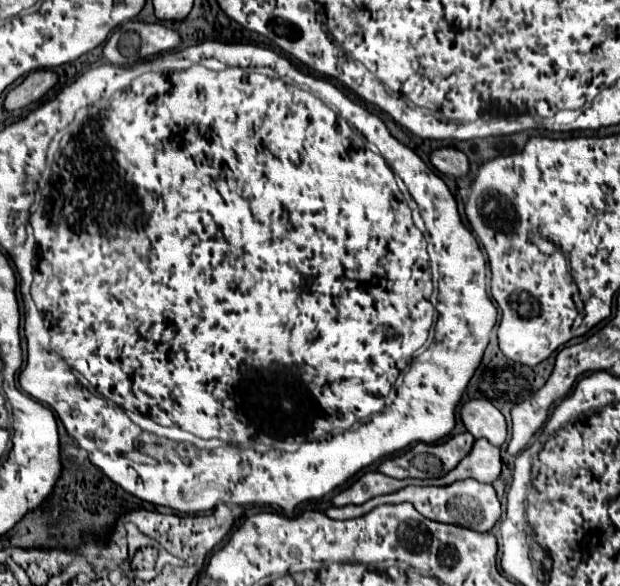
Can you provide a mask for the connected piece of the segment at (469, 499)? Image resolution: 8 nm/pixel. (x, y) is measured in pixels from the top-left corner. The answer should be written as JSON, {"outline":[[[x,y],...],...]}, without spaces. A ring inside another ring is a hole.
{"outline":[[[466,479],[466,481],[456,481],[448,487],[406,487],[406,489],[400,489],[396,493],[388,493],[388,495],[378,495],[374,499],[370,499],[368,503],[364,505],[346,505],[346,507],[330,507],[326,509],[326,515],[332,517],[332,519],[354,519],[354,517],[362,517],[364,513],[372,511],[374,507],[382,505],[382,503],[412,503],[414,509],[418,513],[422,513],[424,517],[428,519],[434,519],[434,521],[442,521],[442,523],[454,523],[454,525],[460,525],[460,527],[466,527],[466,529],[472,529],[472,531],[478,531],[478,533],[486,533],[490,531],[496,521],[500,519],[502,515],[502,505],[498,501],[498,495],[494,491],[492,485],[486,485],[486,483],[480,483],[480,481],[472,481],[472,479]]]}

